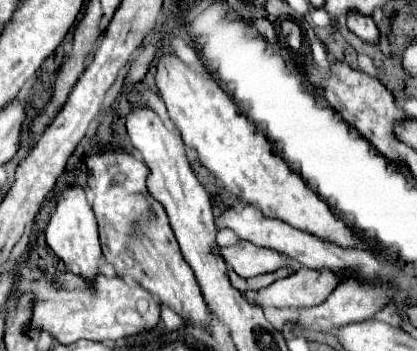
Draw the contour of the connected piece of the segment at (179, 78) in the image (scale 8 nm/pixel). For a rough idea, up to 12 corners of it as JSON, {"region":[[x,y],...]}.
{"region":[[177,55],[155,85],[183,141],[245,205],[359,243],[231,97]]}

